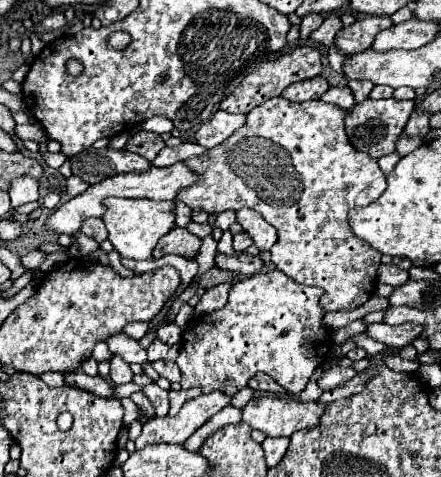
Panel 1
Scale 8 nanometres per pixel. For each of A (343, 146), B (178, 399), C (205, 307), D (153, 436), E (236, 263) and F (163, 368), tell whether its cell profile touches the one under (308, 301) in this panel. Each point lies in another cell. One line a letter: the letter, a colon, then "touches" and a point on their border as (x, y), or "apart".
A: touches (304, 284)
B: touches (192, 387)
C: touches (219, 308)
D: touches (218, 390)
E: touches (256, 273)
F: touches (179, 369)

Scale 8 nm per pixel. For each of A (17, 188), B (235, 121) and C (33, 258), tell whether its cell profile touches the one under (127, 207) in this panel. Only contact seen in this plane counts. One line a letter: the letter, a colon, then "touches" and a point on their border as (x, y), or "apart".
A: apart
B: apart
C: apart

